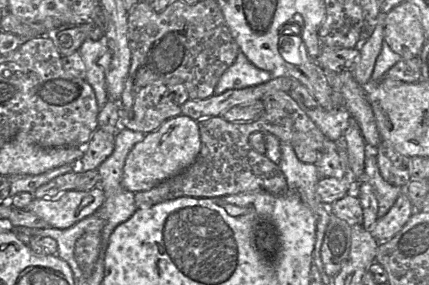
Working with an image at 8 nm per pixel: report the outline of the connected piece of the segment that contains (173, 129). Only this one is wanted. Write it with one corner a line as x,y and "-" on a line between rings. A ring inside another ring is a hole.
185,115
165,121
158,129
145,135
129,152
122,173
122,186
132,193
147,191
191,166
200,153
198,122

